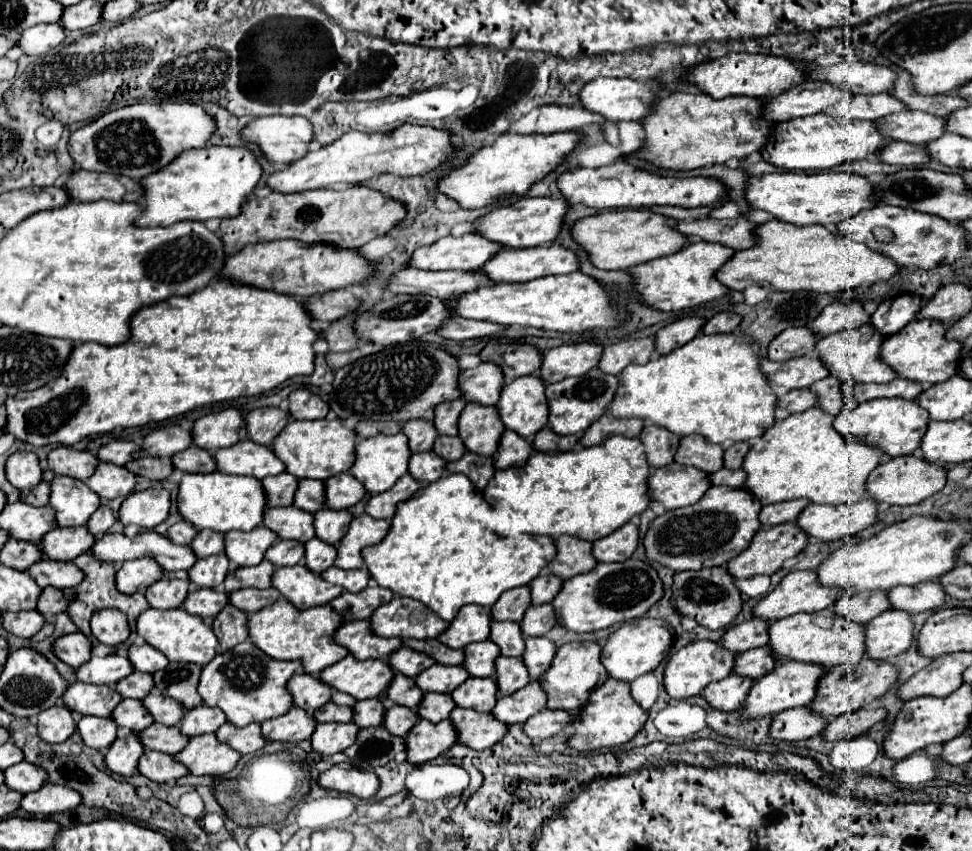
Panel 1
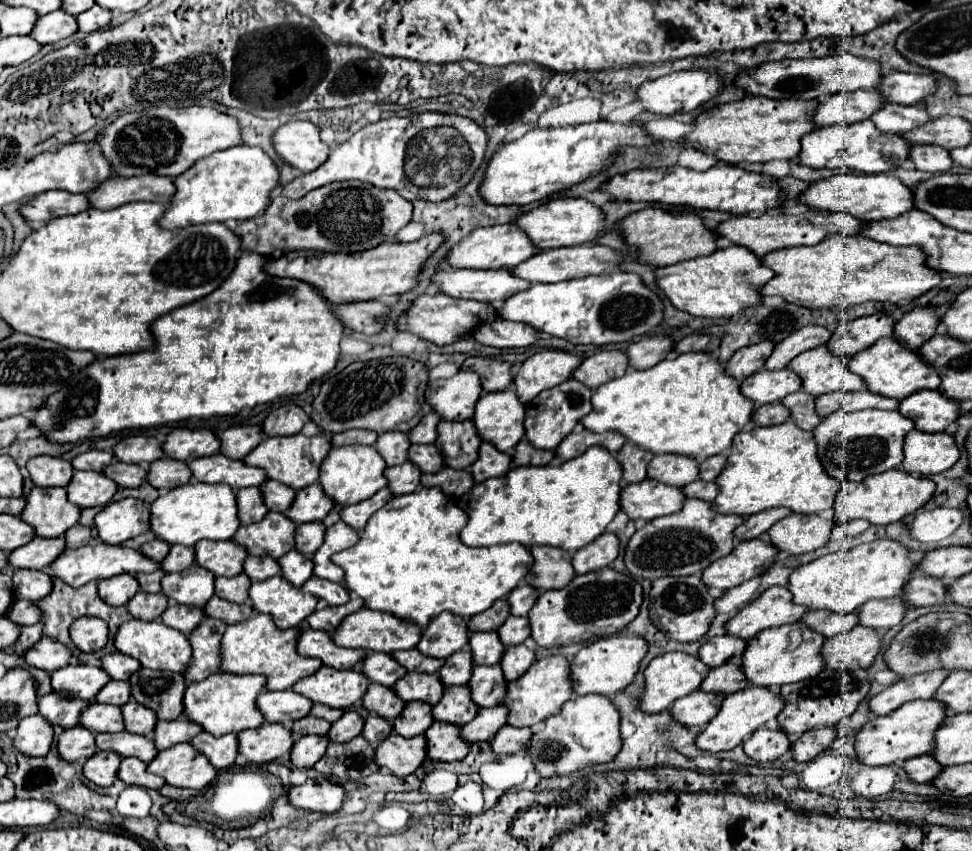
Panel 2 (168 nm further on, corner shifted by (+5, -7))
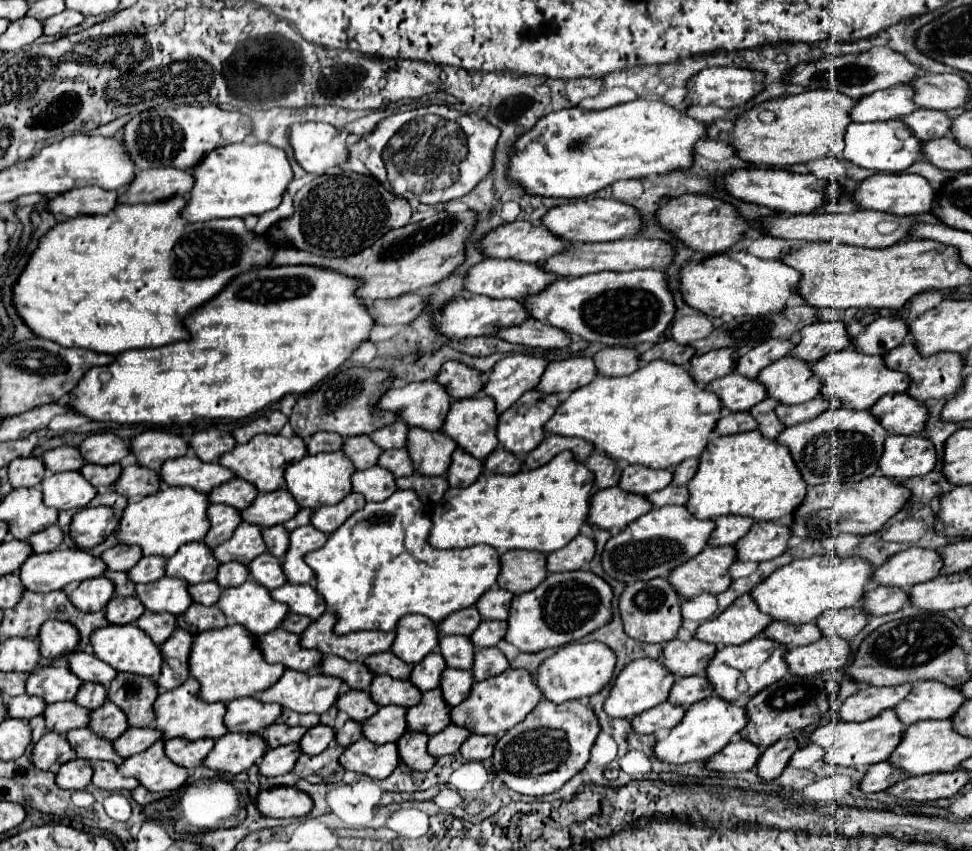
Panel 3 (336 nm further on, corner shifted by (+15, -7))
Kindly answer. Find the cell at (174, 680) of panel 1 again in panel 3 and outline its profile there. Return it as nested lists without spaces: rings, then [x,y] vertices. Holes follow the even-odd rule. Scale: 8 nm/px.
[[[120,672],[108,688],[108,700],[124,710],[130,726],[152,726],[158,692],[158,684],[152,678]]]

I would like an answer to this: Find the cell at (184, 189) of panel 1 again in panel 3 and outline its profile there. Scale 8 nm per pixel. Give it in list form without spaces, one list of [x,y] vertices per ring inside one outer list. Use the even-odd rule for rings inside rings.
[[[230,144],[208,152],[190,172],[194,186],[186,196],[182,218],[186,222],[206,222],[212,218],[262,216],[282,202],[282,194],[292,180],[292,168],[284,150],[270,144]]]

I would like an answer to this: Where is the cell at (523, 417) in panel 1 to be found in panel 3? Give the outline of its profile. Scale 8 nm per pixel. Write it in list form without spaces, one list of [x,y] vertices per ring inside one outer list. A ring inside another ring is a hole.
[[[490,396],[454,400],[442,432],[472,456],[486,460],[498,446],[496,404]]]

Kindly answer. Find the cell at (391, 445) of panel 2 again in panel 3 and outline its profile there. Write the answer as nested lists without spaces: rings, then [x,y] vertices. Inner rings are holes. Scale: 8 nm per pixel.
[[[352,436],[352,438],[346,438],[342,450],[350,456],[350,460],[356,466],[356,470],[366,470],[366,468],[376,466],[380,454],[384,452],[380,446],[374,444],[374,440],[370,436]]]

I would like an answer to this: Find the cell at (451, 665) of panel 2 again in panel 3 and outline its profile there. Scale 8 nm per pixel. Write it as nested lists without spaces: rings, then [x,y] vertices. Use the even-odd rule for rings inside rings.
[[[432,652],[422,662],[414,664],[414,672],[410,676],[410,682],[416,684],[416,688],[420,688],[422,692],[438,688],[446,668],[448,666],[446,666],[444,656],[440,652]]]

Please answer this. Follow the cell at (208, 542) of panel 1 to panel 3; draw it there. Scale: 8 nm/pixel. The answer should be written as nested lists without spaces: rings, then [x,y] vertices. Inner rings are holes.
[[[144,556],[130,572],[130,580],[134,584],[148,584],[148,582],[154,582],[158,578],[164,576],[164,564],[168,560],[164,560],[164,556]]]

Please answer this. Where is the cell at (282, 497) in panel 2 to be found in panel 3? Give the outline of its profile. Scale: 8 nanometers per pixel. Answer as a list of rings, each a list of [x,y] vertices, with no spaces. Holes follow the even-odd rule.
[[[234,478],[234,480],[230,480],[230,482],[222,484],[222,486],[216,486],[216,488],[210,492],[210,502],[212,502],[212,504],[214,504],[214,502],[230,504],[230,506],[234,506],[234,508],[238,508],[238,510],[244,510],[244,508],[248,508],[248,506],[254,502],[254,498],[258,496],[256,490],[258,490],[258,488],[256,488],[254,484],[250,484],[250,482],[242,480],[242,478]]]

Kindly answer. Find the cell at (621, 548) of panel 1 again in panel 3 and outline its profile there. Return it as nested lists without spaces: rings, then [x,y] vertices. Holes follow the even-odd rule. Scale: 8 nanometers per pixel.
[[[580,534],[570,544],[548,556],[548,572],[580,570],[584,564],[592,562],[594,554],[596,554],[594,538]]]

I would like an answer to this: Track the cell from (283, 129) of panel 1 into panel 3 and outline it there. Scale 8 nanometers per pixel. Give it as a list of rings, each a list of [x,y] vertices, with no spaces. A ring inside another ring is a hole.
[[[302,122],[288,128],[288,140],[294,150],[294,160],[306,172],[324,172],[346,160],[346,134],[330,124]]]

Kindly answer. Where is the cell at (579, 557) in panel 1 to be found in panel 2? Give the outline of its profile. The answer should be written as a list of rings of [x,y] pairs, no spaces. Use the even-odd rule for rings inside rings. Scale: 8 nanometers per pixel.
[[[538,546],[530,548],[530,554],[534,558],[534,564],[530,572],[524,576],[524,580],[536,590],[558,590],[574,578],[574,568],[566,550]]]

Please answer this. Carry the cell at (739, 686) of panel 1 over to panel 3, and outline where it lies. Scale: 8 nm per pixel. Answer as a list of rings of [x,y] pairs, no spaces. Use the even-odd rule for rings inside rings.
[[[662,702],[646,712],[642,712],[638,718],[632,718],[632,726],[636,732],[640,734],[656,734],[656,732],[668,732],[670,728],[674,728],[676,724],[680,724],[680,720],[684,718],[686,708],[684,706],[676,706],[672,702]]]

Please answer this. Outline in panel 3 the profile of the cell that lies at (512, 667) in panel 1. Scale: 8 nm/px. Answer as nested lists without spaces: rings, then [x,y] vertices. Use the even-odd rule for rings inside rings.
[[[448,668],[448,672],[444,672],[444,682],[440,684],[440,688],[444,692],[444,700],[450,706],[456,706],[468,698],[472,684],[474,684],[474,672],[472,670]]]

